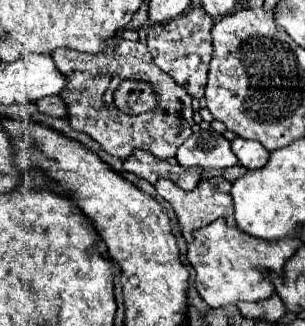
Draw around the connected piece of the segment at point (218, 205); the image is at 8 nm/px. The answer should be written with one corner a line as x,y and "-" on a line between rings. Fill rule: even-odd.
160,178
156,184
156,190
158,194
172,204
172,208
176,210
178,214
178,224
180,224
180,230
182,230
182,236
186,238
186,242
192,242
192,230
196,228
202,228
218,218
224,218
228,222
228,226
236,226
236,220
234,220
234,204
232,204
232,196
230,196
230,188
232,184
226,180
226,178
210,178
210,180
202,180
194,190
190,192
184,192
182,188
178,188
174,182
166,180
166,178

